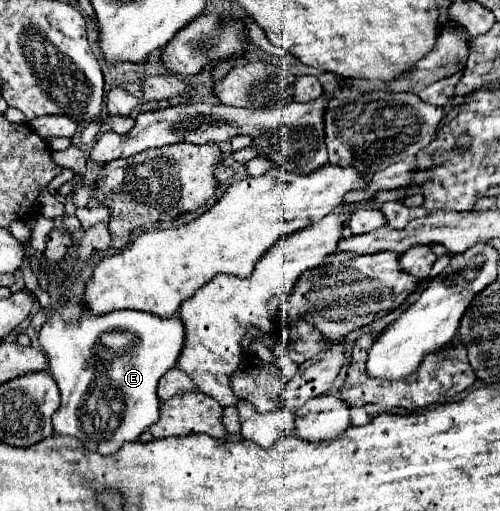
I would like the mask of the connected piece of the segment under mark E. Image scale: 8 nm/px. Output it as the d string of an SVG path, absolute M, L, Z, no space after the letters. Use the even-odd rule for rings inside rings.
M66 299L62 307L50 313L48 321L38 333L38 341L48 359L48 369L60 389L60 407L52 415L52 427L58 435L70 435L84 443L86 449L98 451L100 455L116 453L126 441L136 441L142 431L146 431L154 421L160 419L160 399L156 395L158 379L176 365L184 343L184 327L180 317L158 317L144 311L110 311L104 315L94 315L82 299ZM108 331L128 331L136 337L134 345L114 353L108 349L100 335Z

